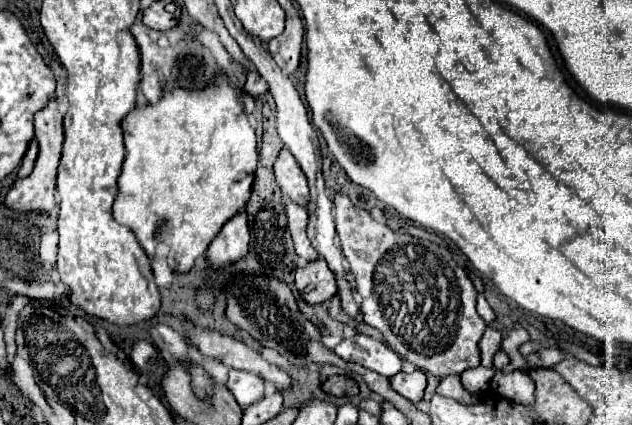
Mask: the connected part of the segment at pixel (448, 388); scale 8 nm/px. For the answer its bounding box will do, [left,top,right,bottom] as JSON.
[436,376,478,406]

